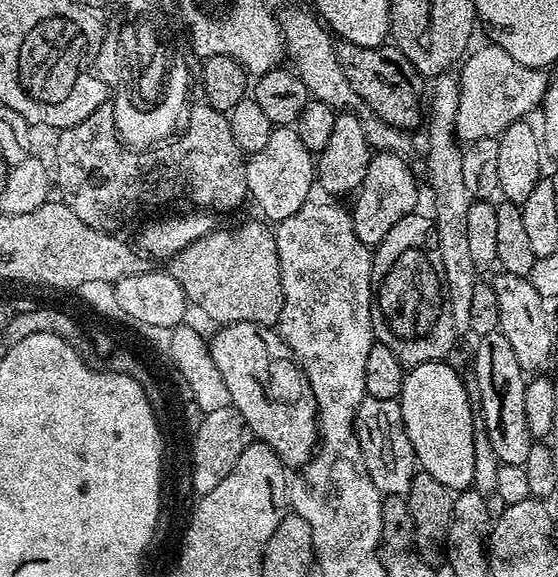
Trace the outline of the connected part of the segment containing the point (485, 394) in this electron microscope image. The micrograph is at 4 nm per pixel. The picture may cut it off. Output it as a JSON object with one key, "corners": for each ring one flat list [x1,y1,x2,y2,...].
{"corners":[[501,332,477,337,475,343,477,343,477,350,473,353,473,373,477,376,475,393,481,400,487,437,500,464,524,466,527,454,535,443,534,437,527,431,527,414,523,412,527,374,519,367,519,359,515,359,515,351,511,351,511,343,507,343]]}

